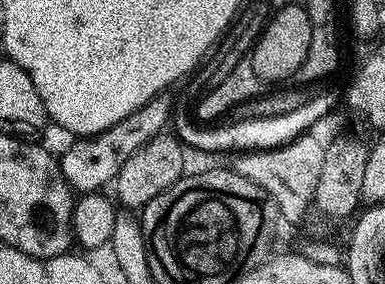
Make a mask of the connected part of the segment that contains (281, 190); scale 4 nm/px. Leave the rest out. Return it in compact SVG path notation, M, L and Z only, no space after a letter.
M306 132L284 146L270 150L251 150L236 155L231 168L239 176L251 180L259 188L269 193L275 200L280 217L289 222L297 222L309 210L313 193L319 183L319 174L324 164L325 146L313 132Z

